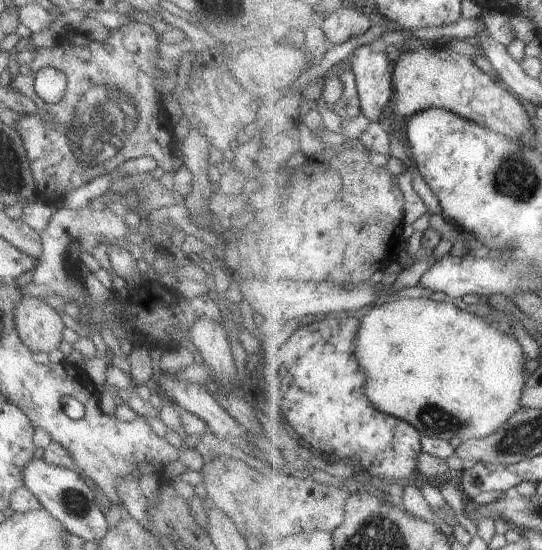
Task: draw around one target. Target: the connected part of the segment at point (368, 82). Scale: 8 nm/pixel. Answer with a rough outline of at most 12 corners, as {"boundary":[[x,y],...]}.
{"boundary":[[364,45],[351,59],[362,113],[380,117],[394,88],[394,55]]}

